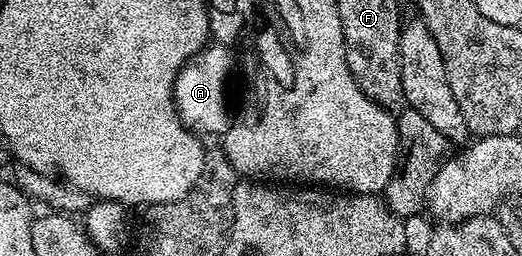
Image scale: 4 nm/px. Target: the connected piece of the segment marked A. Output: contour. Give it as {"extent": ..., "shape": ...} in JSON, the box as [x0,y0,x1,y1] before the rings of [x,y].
{"extent":[174,42,236,136],"shape":[[[212,42],[190,58],[182,68],[174,84],[174,103],[182,124],[191,132],[218,136],[230,127],[232,116],[228,114],[226,92],[233,66],[236,66],[233,51],[224,44]]]}

